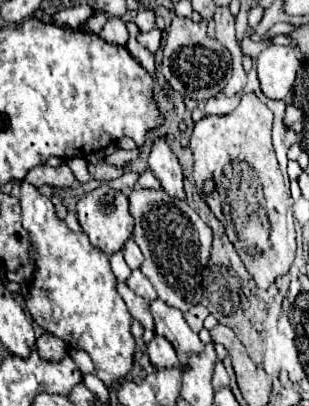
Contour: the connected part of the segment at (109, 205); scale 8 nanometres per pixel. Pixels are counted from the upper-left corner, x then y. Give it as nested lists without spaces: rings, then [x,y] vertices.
[[[107,184],[95,188],[93,192],[85,194],[77,202],[77,218],[83,228],[83,232],[89,236],[91,244],[101,248],[105,254],[115,254],[123,248],[123,244],[133,234],[133,216],[129,214],[129,202],[127,196]]]

